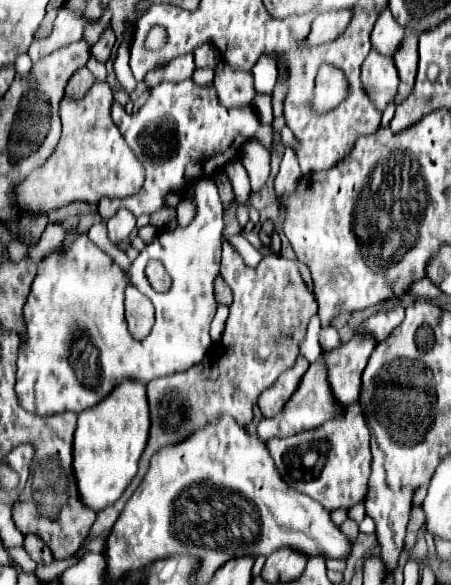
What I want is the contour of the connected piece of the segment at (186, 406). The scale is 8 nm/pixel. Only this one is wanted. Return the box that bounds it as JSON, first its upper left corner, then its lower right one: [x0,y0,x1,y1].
[77,240,317,558]

